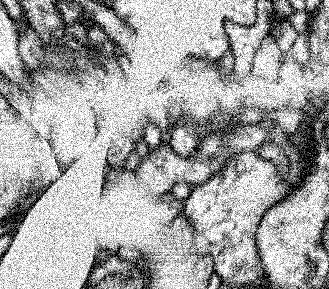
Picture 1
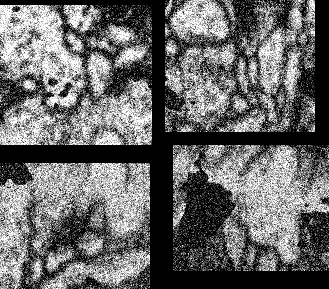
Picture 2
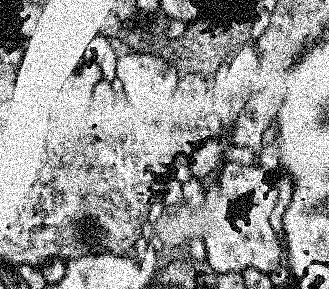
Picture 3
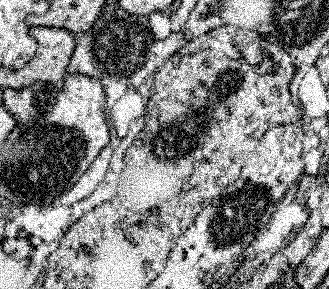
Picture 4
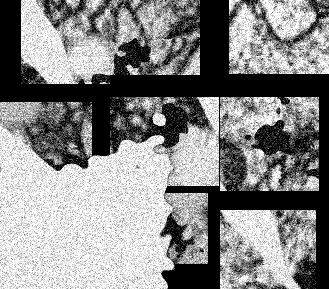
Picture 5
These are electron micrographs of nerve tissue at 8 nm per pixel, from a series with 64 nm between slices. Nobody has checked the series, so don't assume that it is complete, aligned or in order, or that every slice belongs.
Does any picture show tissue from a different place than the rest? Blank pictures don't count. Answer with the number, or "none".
4

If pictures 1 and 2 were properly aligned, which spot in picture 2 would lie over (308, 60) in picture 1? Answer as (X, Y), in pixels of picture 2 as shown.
(305, 31)

